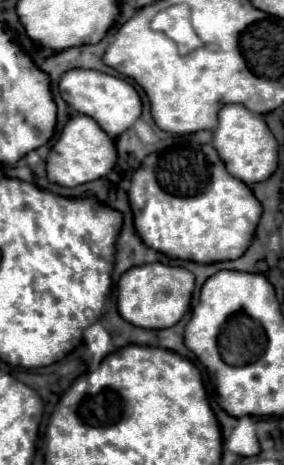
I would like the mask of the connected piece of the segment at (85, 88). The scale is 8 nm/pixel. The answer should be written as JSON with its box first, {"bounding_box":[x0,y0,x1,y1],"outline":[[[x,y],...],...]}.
{"bounding_box":[59,69,141,137],"outline":[[[69,69],[61,81],[59,81],[59,93],[61,99],[75,111],[91,117],[97,121],[97,125],[111,137],[119,137],[123,131],[127,131],[135,119],[141,115],[141,97],[137,89],[127,83],[121,77],[113,77],[107,73],[91,71],[91,69]]]}

